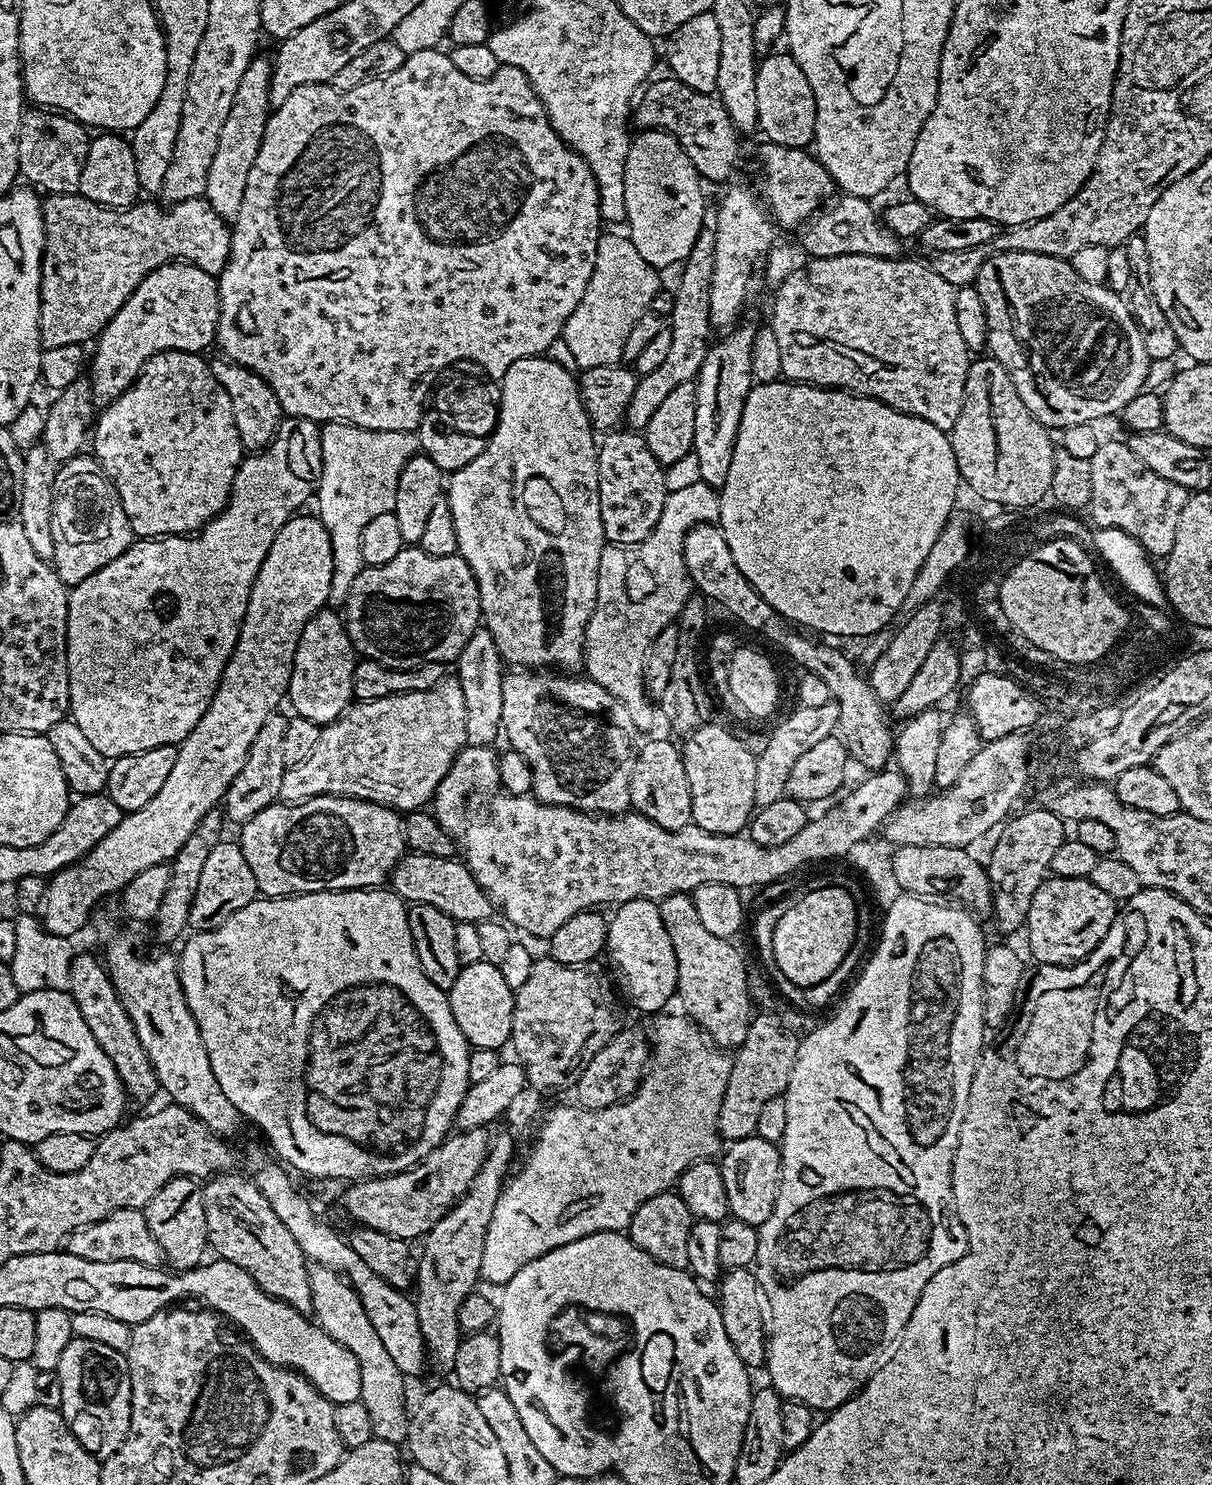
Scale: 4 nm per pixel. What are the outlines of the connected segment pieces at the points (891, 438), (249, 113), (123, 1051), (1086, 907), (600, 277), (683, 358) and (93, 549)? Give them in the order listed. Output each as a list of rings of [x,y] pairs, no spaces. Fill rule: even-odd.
[[[781,378],[771,380],[768,384],[756,384],[746,398],[734,458],[730,462],[730,474],[726,474],[726,482],[719,489],[718,527],[726,538],[726,546],[730,546],[734,554],[738,570],[742,570],[745,578],[752,583],[752,588],[762,594],[762,598],[766,598],[766,602],[770,602],[772,609],[779,612],[785,621],[805,629],[813,628],[808,629],[813,633],[833,632],[836,636],[865,638],[887,629],[888,619],[899,610],[900,604],[902,608],[907,601],[910,586],[922,562],[926,560],[930,546],[934,546],[938,534],[953,515],[952,507],[956,504],[956,491],[959,488],[962,488],[962,481],[949,433],[934,426],[934,422],[894,410],[872,396],[857,396],[855,392],[819,388],[817,384],[789,382]]]
[[[263,54],[257,55],[250,66],[246,66],[246,74],[242,74],[238,94],[234,94],[234,103],[230,105],[230,114],[226,122],[222,122],[222,134],[218,134],[218,150],[214,154],[214,162],[210,162],[210,174],[206,178],[204,191],[208,205],[222,217],[235,217],[242,206],[246,178],[250,176],[250,166],[254,166],[254,158],[262,146],[262,138],[268,125],[268,87],[271,81],[272,60]]]
[[[77,951],[70,962],[70,991],[86,1026],[90,1026],[90,1034],[102,1046],[106,1058],[114,1066],[118,1078],[123,1084],[125,1093],[136,1100],[148,1100],[155,1092],[161,1091],[154,1066],[142,1050],[142,1042],[138,1042],[138,1034],[134,1024],[126,1014],[122,1002],[118,998],[112,979],[108,976],[108,969],[101,957],[92,952]]]
[[[1052,876],[1045,879],[1032,895],[1026,933],[1028,948],[1037,965],[1074,964],[1084,960],[1106,938],[1110,926],[1118,920],[1117,897],[1098,890],[1090,878],[1062,878]],[[1117,904],[1117,908],[1116,908]]]
[[[601,235],[596,243],[596,261],[582,302],[568,321],[564,323],[562,339],[574,354],[576,368],[583,370],[615,364],[623,354],[623,344],[627,334],[634,329],[634,324],[649,310],[652,299],[661,291],[660,280],[656,277],[657,269],[647,264],[638,254],[627,235]]]
[[[708,226],[695,237],[690,254],[684,261],[680,272],[680,285],[674,291],[670,315],[670,329],[673,341],[666,358],[652,373],[641,375],[636,382],[634,396],[630,398],[630,406],[626,413],[626,424],[629,429],[643,430],[647,428],[650,418],[654,418],[654,410],[670,395],[674,386],[682,386],[687,380],[695,381],[700,372],[702,362],[710,347],[710,282],[714,270],[714,242],[716,241],[715,227]]]
[[[81,454],[57,467],[50,530],[54,534],[51,565],[63,584],[74,586],[90,574],[102,570],[134,543],[132,527],[100,461],[92,454]]]

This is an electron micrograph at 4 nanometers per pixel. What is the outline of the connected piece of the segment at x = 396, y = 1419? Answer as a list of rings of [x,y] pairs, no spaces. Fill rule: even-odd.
[[[355,1291],[332,1292],[328,1296],[328,1312],[318,1317],[318,1323],[329,1336],[333,1336],[343,1348],[349,1348],[358,1358],[362,1374],[360,1399],[372,1411],[373,1431],[391,1444],[400,1444],[407,1437],[409,1417],[404,1416],[404,1383],[406,1377],[394,1364],[382,1344],[370,1318],[364,1312],[364,1303]]]

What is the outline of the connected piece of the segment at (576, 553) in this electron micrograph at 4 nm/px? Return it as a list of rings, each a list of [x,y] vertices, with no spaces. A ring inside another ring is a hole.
[[[541,354],[538,356],[531,356],[530,358],[522,358],[518,362],[511,364],[507,368],[502,377],[502,383],[499,385],[500,390],[500,414],[496,417],[496,428],[492,435],[488,437],[484,449],[476,455],[473,460],[469,460],[466,466],[462,466],[454,473],[451,473],[449,482],[446,484],[446,499],[450,506],[450,514],[454,518],[454,530],[456,531],[456,546],[459,555],[464,557],[464,561],[470,566],[470,570],[476,579],[476,585],[480,591],[480,611],[482,613],[483,623],[488,624],[488,632],[492,635],[492,640],[496,643],[496,648],[505,656],[506,659],[512,663],[512,666],[519,666],[524,670],[576,670],[576,668],[585,663],[584,659],[584,632],[588,628],[588,620],[592,617],[592,610],[596,606],[596,595],[598,594],[598,566],[602,558],[602,550],[606,547],[604,539],[604,531],[602,530],[602,514],[600,513],[600,499],[598,498],[598,462],[596,461],[596,449],[598,447],[597,437],[594,435],[592,421],[588,418],[588,411],[584,409],[584,403],[580,397],[580,386],[577,377],[573,375],[569,369],[562,367],[558,362],[548,359],[547,355]]]

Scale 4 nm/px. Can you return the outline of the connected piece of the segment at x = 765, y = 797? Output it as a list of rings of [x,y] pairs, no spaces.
[[[829,698],[824,705],[799,706],[772,733],[764,744],[764,749],[756,756],[754,774],[754,798],[757,805],[769,804],[780,799],[786,793],[786,778],[790,778],[790,769],[810,746],[822,742],[822,738],[833,735],[840,723],[840,706],[835,699]]]

